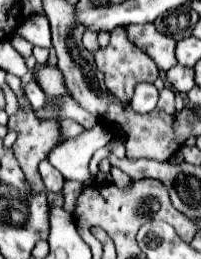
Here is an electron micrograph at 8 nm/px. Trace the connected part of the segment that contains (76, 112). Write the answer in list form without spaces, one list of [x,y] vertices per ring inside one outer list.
[[[64,96],[58,100],[56,104],[64,106],[64,108],[61,108],[61,112],[59,112],[59,118],[71,118],[71,120],[79,122],[79,124],[85,126],[85,128],[95,126],[97,120],[95,120],[91,114],[87,114],[87,110],[83,110],[71,96]]]

